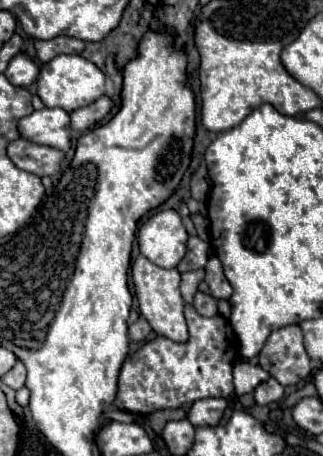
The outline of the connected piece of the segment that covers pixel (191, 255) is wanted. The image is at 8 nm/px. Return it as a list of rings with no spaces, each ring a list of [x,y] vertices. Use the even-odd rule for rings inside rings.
[[[191,236],[189,242],[187,242],[187,254],[185,254],[185,258],[179,262],[177,270],[179,270],[179,272],[189,272],[189,270],[203,268],[203,266],[207,264],[207,248],[209,248],[207,242],[203,242],[203,240],[197,238],[197,236]]]

